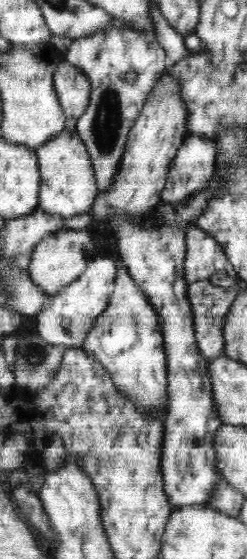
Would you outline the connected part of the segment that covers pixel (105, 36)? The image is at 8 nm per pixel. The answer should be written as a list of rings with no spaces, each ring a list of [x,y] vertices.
[[[115,17],[110,21],[108,28],[87,37],[74,39],[65,54],[67,62],[77,66],[91,80],[89,105],[78,119],[76,130],[89,152],[100,193],[105,193],[113,185],[115,175],[119,171],[130,129],[134,126],[148,93],[153,89],[158,77],[161,77],[167,69],[167,55],[161,44],[157,43],[154,32],[133,30],[123,20]]]

